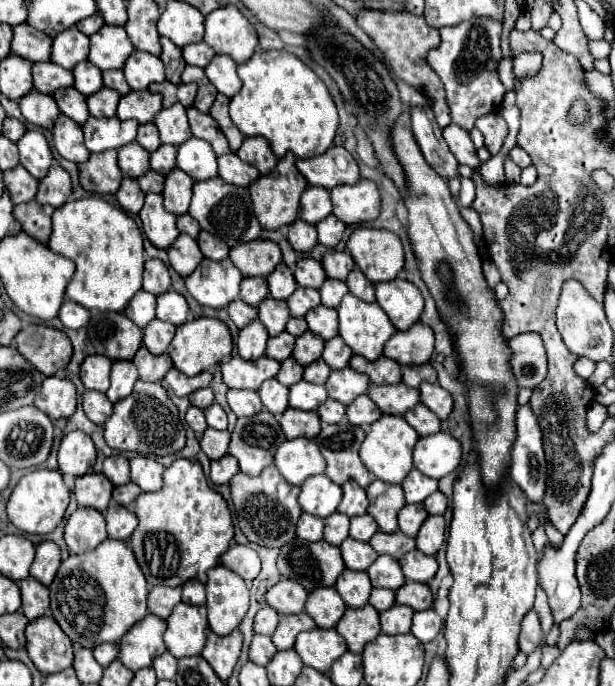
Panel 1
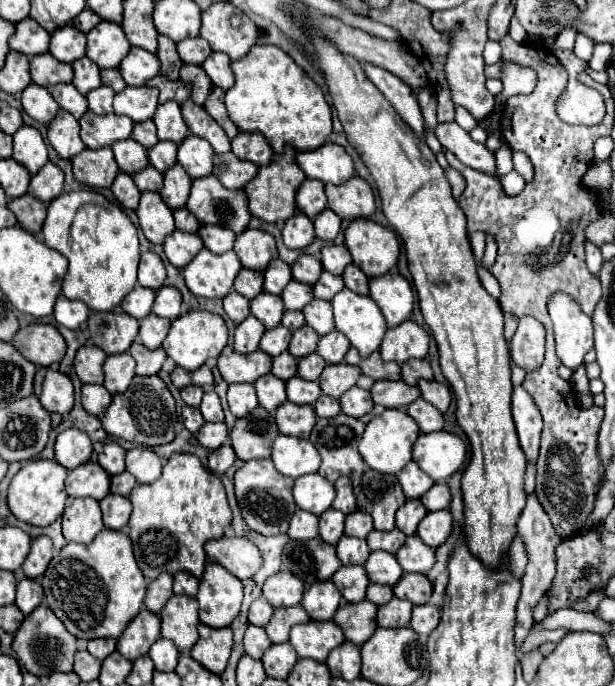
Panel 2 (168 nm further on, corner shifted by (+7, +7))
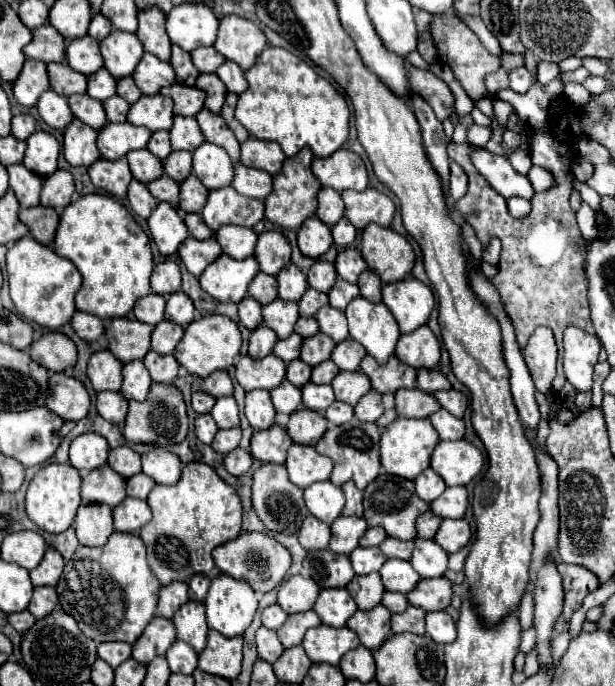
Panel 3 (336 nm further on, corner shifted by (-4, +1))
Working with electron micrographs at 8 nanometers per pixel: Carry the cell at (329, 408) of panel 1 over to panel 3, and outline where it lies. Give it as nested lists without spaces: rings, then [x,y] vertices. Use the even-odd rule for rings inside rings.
[[[333,402],[333,406],[329,406],[325,410],[325,418],[335,424],[335,426],[341,426],[345,422],[349,422],[353,418],[353,406],[345,404],[345,402]]]

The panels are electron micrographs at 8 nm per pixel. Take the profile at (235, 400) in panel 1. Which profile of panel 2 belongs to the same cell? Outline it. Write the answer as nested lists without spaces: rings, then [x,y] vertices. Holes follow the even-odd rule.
[[[232,384],[228,388],[228,406],[234,416],[248,416],[256,406],[256,390],[252,384]]]

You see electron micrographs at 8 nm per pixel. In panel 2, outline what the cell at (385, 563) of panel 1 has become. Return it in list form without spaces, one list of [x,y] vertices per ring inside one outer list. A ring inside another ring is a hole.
[[[376,550],[370,554],[366,562],[366,572],[372,582],[388,584],[388,586],[394,586],[404,574],[404,570],[398,566],[396,556],[390,552],[382,552],[382,550]]]

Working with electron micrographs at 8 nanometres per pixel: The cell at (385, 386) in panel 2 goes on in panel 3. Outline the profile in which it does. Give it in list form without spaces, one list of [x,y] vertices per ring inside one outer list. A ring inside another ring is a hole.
[[[419,388],[411,390],[397,390],[395,392],[397,414],[403,418],[429,418],[433,412],[441,410],[441,404],[435,400],[433,394],[421,392]]]

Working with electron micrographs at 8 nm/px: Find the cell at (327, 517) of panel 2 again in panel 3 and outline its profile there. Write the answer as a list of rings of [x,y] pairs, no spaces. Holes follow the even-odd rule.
[[[339,516],[333,524],[331,524],[331,544],[329,550],[337,552],[337,554],[351,554],[353,548],[359,546],[359,538],[365,534],[367,530],[367,522],[365,518],[345,518]]]

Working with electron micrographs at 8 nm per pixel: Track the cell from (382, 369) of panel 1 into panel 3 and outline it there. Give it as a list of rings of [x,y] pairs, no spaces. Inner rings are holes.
[[[393,354],[385,366],[379,366],[373,356],[365,356],[361,360],[361,370],[369,376],[373,390],[379,394],[397,392],[399,388],[413,388],[417,380],[417,370],[403,366],[399,358]]]

